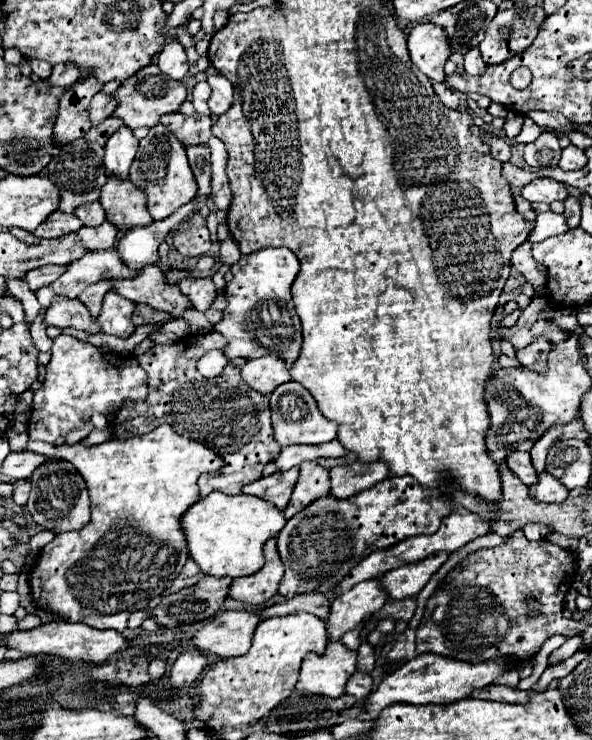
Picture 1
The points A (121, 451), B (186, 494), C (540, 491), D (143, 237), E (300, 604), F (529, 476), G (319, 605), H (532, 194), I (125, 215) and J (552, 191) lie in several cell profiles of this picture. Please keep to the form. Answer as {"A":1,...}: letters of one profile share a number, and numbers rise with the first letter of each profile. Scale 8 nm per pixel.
{"A":1,"B":1,"C":2,"D":3,"E":4,"F":5,"G":4,"H":6,"I":7,"J":6}

